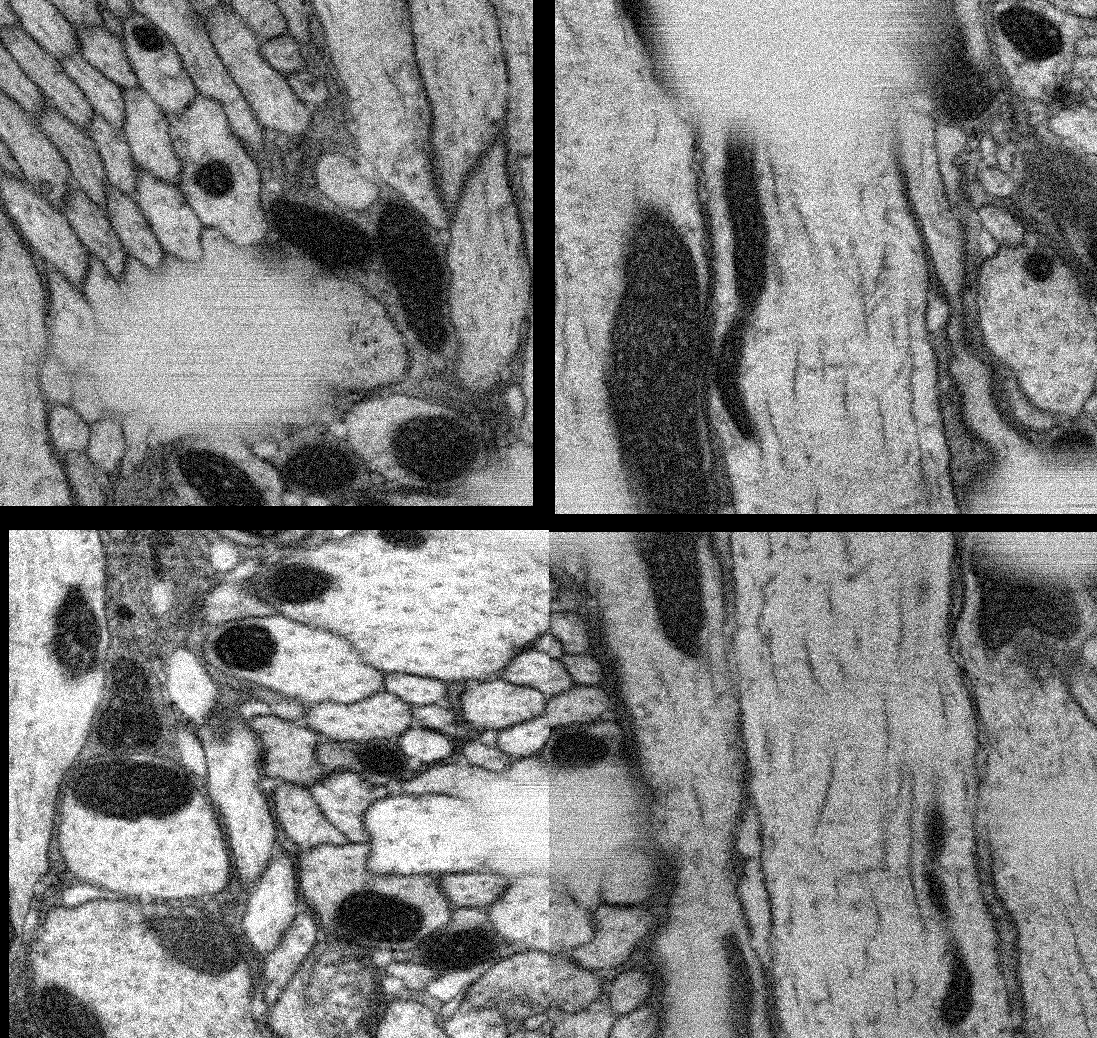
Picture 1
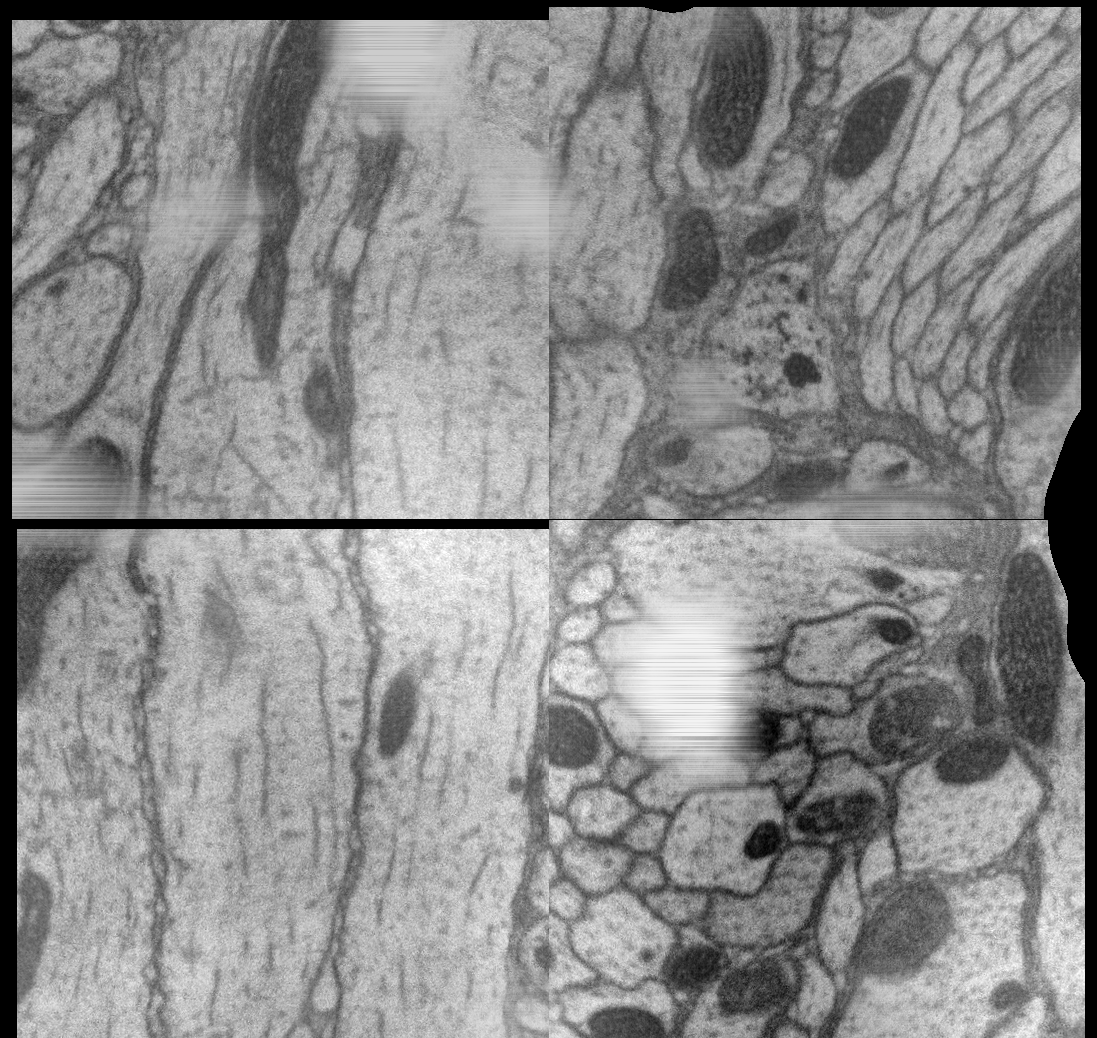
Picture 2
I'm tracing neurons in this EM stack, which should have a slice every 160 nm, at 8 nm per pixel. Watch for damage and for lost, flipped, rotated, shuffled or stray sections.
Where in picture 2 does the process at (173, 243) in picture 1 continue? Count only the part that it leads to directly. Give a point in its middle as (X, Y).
(938, 131)

